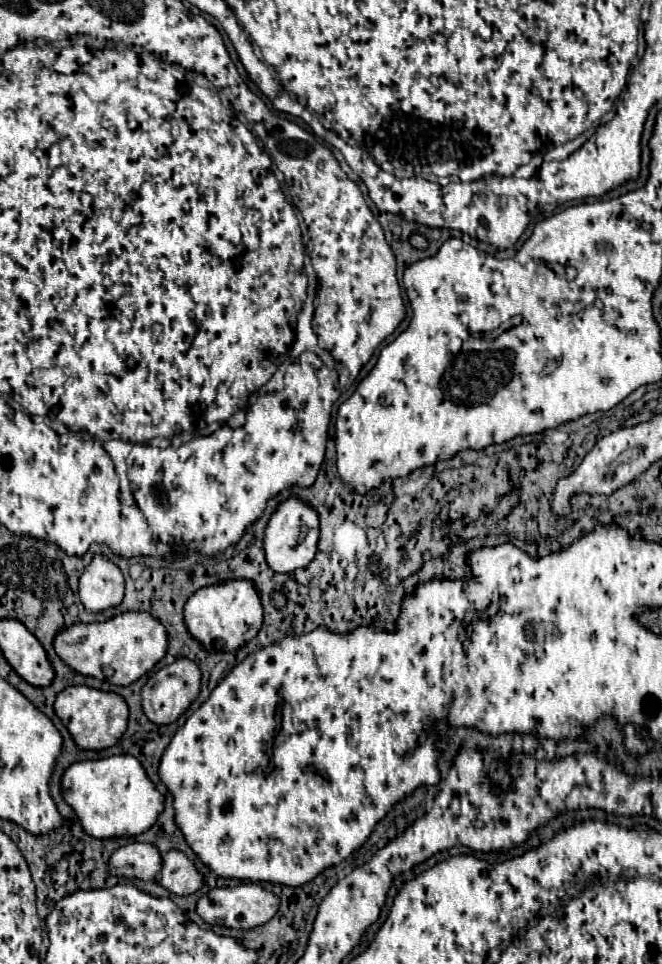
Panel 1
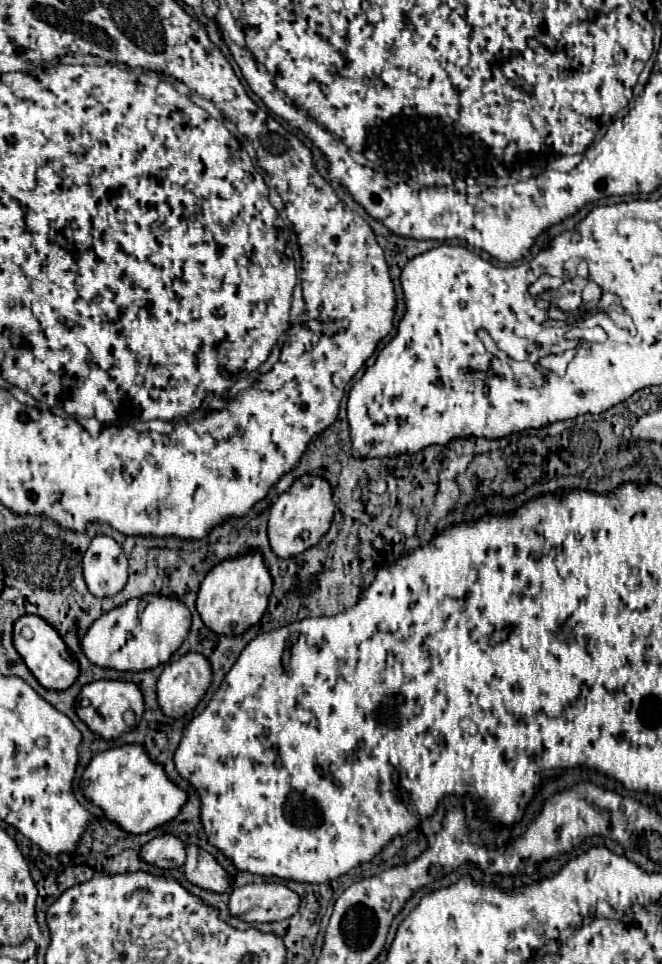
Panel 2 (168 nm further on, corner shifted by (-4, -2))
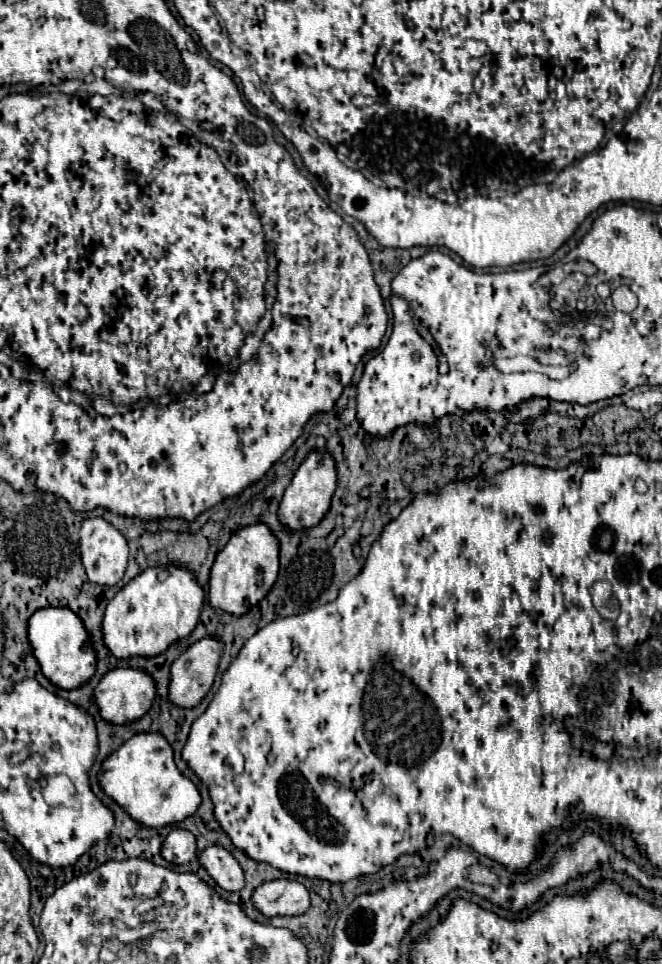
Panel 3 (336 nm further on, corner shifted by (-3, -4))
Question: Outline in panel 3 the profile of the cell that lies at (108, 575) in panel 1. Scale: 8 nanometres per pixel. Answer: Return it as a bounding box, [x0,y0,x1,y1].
[80,517,128,585]

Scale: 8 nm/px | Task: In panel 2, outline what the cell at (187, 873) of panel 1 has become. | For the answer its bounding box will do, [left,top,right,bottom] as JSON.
[183,845,231,893]

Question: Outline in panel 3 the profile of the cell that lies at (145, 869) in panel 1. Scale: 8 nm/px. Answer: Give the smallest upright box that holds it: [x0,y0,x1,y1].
[160,829,196,863]

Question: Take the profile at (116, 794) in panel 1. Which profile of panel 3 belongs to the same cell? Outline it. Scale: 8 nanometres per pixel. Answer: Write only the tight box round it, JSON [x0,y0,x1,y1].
[98,733,200,827]

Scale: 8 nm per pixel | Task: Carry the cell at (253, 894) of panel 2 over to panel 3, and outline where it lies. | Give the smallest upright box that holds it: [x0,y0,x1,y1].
[250,879,310,917]

